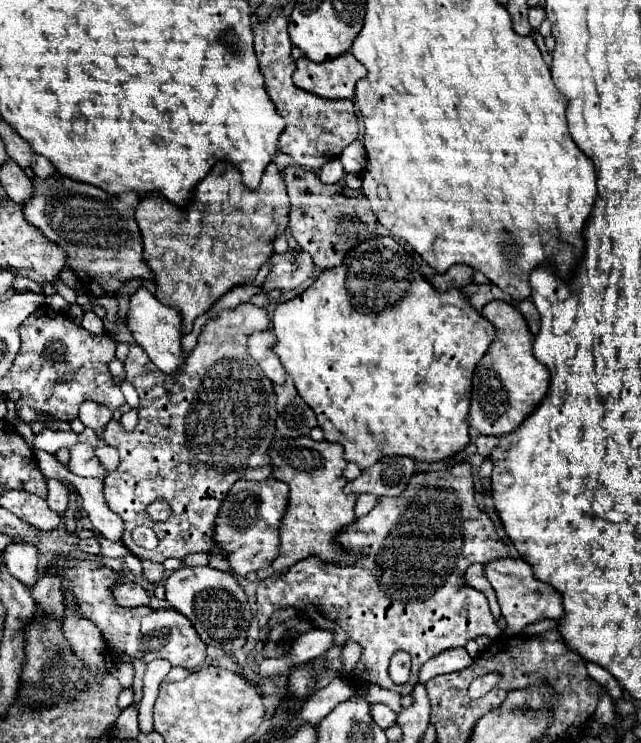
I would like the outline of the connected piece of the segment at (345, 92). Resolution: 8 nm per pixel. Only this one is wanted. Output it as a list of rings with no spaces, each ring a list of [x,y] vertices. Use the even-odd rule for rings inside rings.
[[[343,54],[341,58],[333,58],[331,62],[323,64],[301,58],[297,60],[293,82],[297,88],[317,94],[321,98],[351,100],[355,96],[357,80],[365,78],[365,74],[365,66],[353,54]]]

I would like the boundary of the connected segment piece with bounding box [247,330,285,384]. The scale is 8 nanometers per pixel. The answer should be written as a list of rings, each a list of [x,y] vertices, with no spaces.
[[[265,330],[265,332],[253,332],[249,336],[249,354],[255,358],[255,362],[263,368],[265,376],[275,382],[275,384],[281,384],[285,380],[285,368],[281,366],[277,354],[273,352],[273,346],[275,346],[275,334],[271,330]]]

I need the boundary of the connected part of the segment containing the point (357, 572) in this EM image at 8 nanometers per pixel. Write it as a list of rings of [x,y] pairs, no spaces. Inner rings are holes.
[[[467,462],[457,464],[449,470],[439,472],[425,472],[417,474],[409,480],[409,486],[405,492],[397,498],[381,498],[377,506],[363,518],[357,518],[351,526],[343,528],[337,534],[335,544],[347,552],[359,554],[357,562],[351,566],[337,566],[329,564],[321,558],[305,558],[291,566],[287,572],[275,574],[271,578],[265,578],[257,584],[257,620],[259,620],[259,640],[265,642],[269,636],[269,620],[273,612],[295,608],[297,612],[303,612],[305,618],[313,622],[315,628],[333,632],[333,646],[325,652],[323,660],[327,662],[327,668],[331,672],[337,672],[345,680],[349,680],[355,688],[363,688],[369,684],[395,690],[401,696],[411,694],[417,686],[417,674],[419,668],[435,658],[437,654],[449,650],[449,648],[463,648],[467,640],[473,640],[478,636],[496,638],[502,630],[496,625],[491,614],[487,598],[463,584],[465,570],[473,564],[487,564],[497,558],[507,556],[507,546],[499,540],[493,522],[485,512],[479,510],[475,504],[475,490],[473,490],[473,468]],[[345,642],[357,642],[363,648],[363,656],[355,670],[345,676],[343,674],[343,656],[341,650]],[[397,650],[405,650],[413,658],[411,678],[407,684],[397,686],[391,682],[387,668],[389,660]]]

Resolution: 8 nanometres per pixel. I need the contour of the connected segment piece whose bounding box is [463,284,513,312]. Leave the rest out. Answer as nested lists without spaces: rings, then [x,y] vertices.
[[[467,284],[467,286],[463,288],[463,292],[467,294],[469,304],[471,304],[477,312],[481,312],[481,308],[483,308],[487,302],[491,302],[491,300],[513,302],[513,300],[509,298],[509,294],[505,294],[501,288],[497,288],[497,286],[493,286],[493,284]]]

